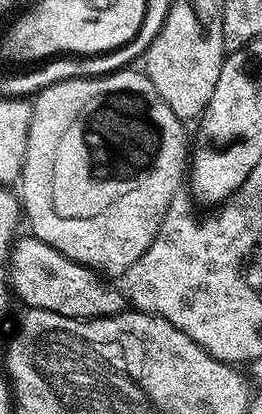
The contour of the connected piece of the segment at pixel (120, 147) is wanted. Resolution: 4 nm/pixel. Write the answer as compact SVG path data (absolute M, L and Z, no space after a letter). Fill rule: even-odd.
M121 69L112 72L111 75L94 75L91 77L77 77L75 79L63 79L57 83L50 84L49 87L43 87L37 91L31 100L32 116L30 117L30 133L26 141L26 153L24 154L24 168L20 170L18 180L18 198L22 204L22 215L32 226L31 234L42 240L46 245L58 249L66 257L70 257L76 263L81 263L83 267L90 267L97 273L108 273L104 271L119 272L123 267L134 265L146 249L154 241L162 221L166 217L166 209L170 209L170 201L181 194L183 185L186 183L186 172L190 167L190 135L184 132L186 127L185 120L180 119L158 97L158 89L148 80L143 70Z

